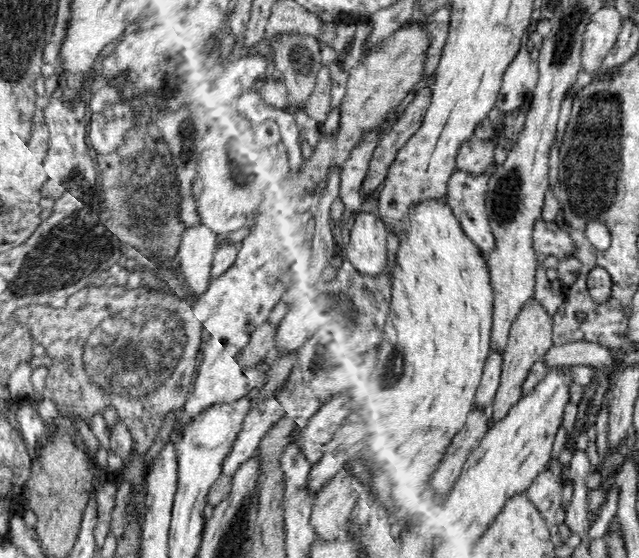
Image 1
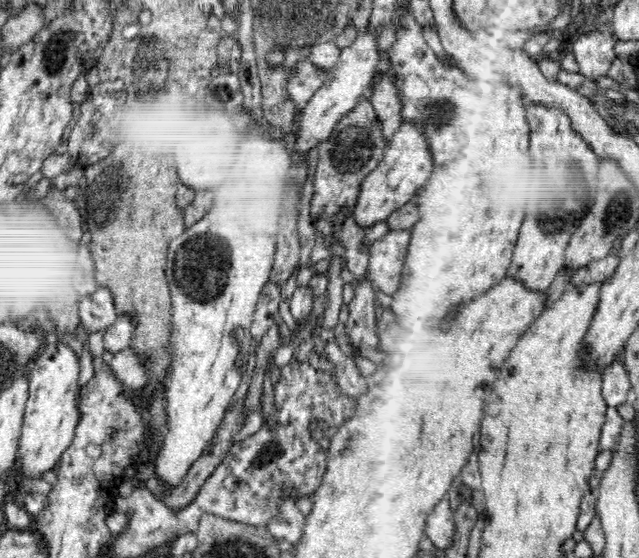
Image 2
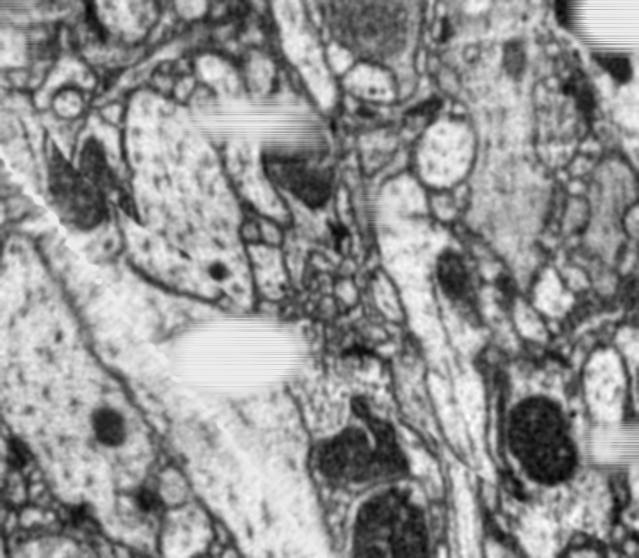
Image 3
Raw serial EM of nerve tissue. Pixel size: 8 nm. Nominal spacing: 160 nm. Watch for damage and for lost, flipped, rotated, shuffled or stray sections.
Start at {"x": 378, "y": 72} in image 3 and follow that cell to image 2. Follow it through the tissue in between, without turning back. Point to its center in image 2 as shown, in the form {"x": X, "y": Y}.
{"x": 309, "y": 76}

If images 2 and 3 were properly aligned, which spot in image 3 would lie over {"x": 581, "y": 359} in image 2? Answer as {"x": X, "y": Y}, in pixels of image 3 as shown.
{"x": 18, "y": 357}

